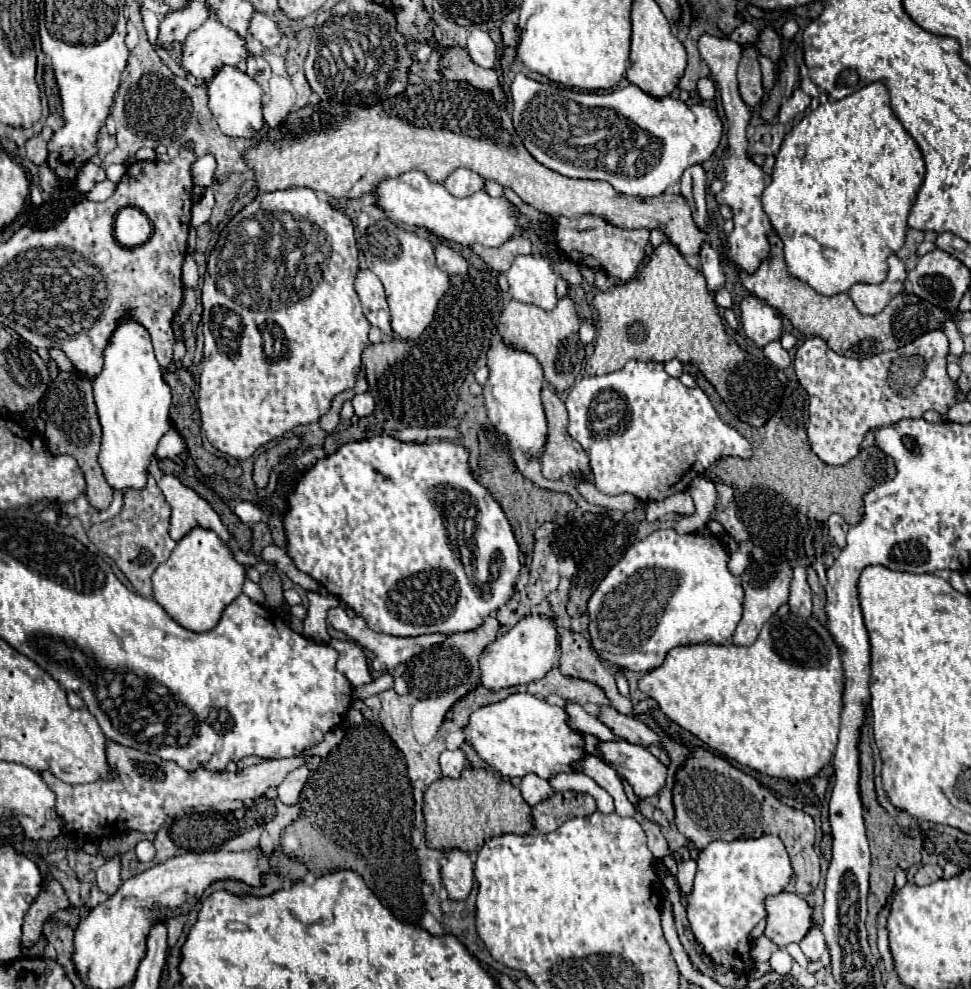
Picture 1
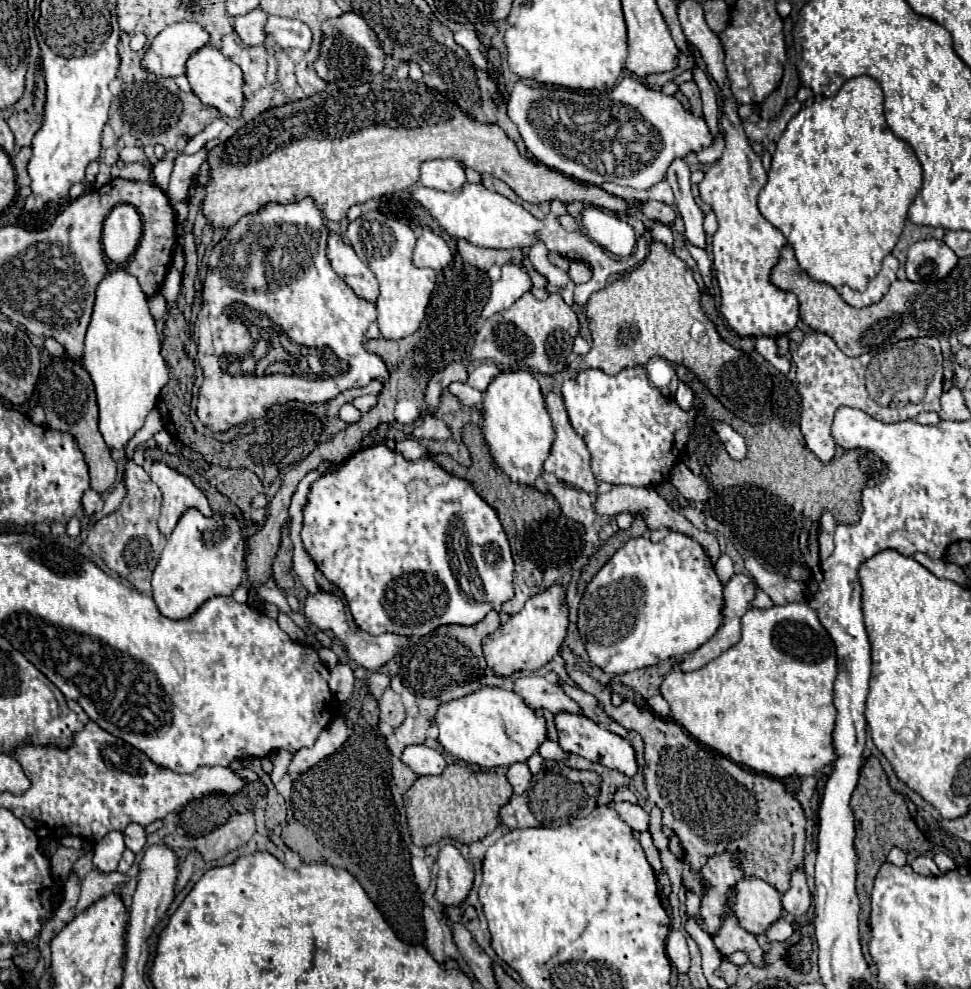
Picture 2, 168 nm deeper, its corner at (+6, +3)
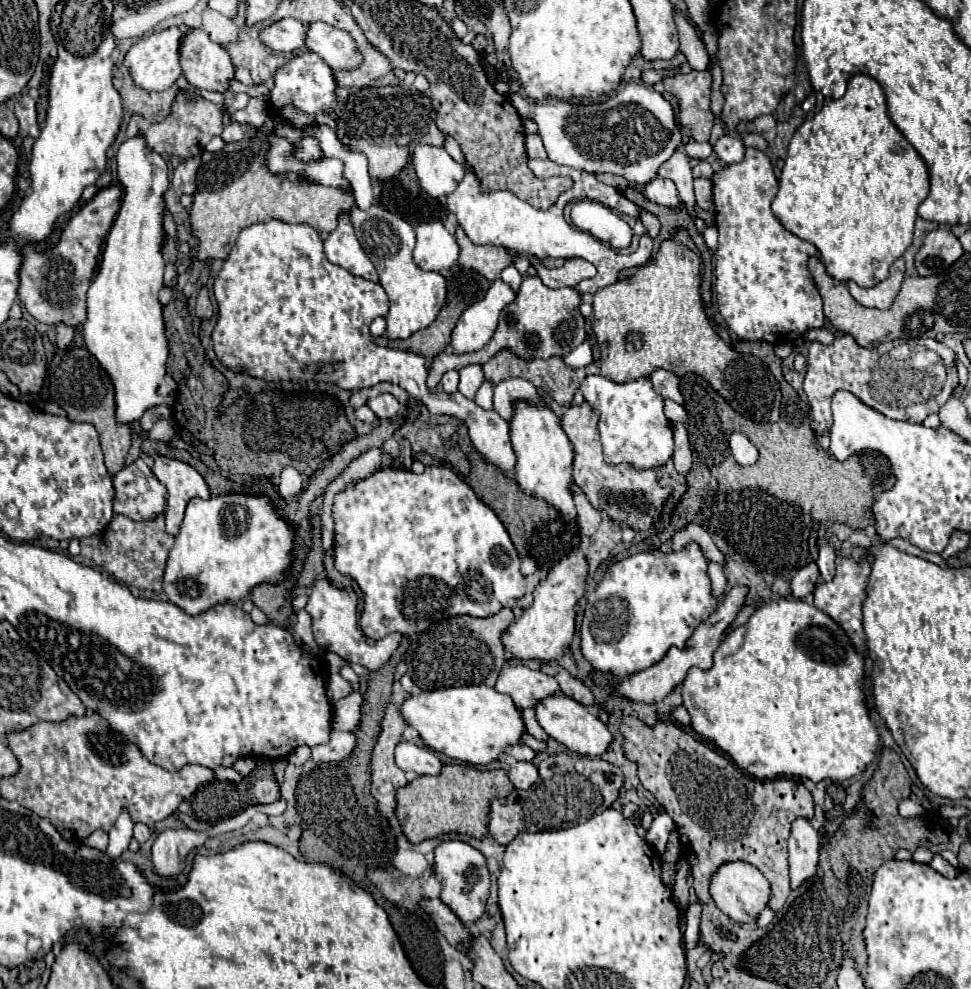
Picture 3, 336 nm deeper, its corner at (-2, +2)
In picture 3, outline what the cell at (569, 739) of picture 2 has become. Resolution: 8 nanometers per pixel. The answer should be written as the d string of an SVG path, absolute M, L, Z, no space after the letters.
M554 693L550 697L544 697L536 703L534 707L536 711L536 721L538 725L556 741L560 741L562 745L566 745L570 751L574 753L580 753L580 755L590 755L590 757L598 757L602 755L610 743L612 743L612 735L610 731L606 729L606 725L598 719L598 715L580 705L578 701L572 701L570 697L564 697L564 693Z

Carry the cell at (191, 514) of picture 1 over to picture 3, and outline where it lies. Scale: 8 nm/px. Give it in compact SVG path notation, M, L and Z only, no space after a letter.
M156 457L154 475L158 477L160 483L166 485L168 489L168 509L166 509L166 531L170 535L176 535L184 517L186 503L192 497L202 497L208 499L210 491L200 473L190 467L184 461L168 459L168 457Z

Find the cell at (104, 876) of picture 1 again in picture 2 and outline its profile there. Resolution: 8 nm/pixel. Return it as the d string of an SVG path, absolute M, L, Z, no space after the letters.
M110 832L110 834L106 834L94 846L94 868L98 872L102 872L102 874L116 872L118 862L122 858L124 850L126 850L126 846L124 846L122 832Z

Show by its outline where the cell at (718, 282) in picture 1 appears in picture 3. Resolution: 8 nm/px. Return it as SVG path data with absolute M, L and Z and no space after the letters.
M676 149L676 153L664 163L660 165L658 169L658 175L660 177L668 177L676 183L678 187L678 193L680 193L680 199L682 203L686 203L688 211L692 213L694 221L696 221L696 227L698 231L704 231L704 221L700 217L694 215L694 205L696 205L696 199L694 199L694 191L692 191L692 167L690 167L690 161L688 161L688 155L686 153L680 153L682 149Z

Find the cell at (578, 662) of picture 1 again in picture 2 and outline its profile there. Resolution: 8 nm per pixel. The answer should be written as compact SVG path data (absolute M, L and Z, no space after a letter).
M564 646L560 650L568 676L584 690L590 692L592 696L598 698L600 706L606 710L608 716L612 716L618 724L622 724L628 730L640 732L644 738L644 754L646 754L646 790L650 800L662 810L662 822L664 826L672 828L676 836L682 842L684 848L684 858L690 862L692 870L698 872L702 864L706 862L708 856L718 854L722 850L730 850L734 854L746 854L746 866L744 872L752 874L756 878L766 880L772 884L780 894L788 890L788 876L796 868L804 866L804 844L806 844L806 816L802 812L802 806L798 800L786 792L784 784L770 778L770 776L760 776L748 770L742 770L738 764L722 756L720 752L696 742L690 734L686 734L676 722L672 720L660 720L648 710L640 710L632 702L624 702L624 706L612 706L610 702L610 690L608 686L596 682L590 674L586 674L578 666L578 656L572 652L570 646Z

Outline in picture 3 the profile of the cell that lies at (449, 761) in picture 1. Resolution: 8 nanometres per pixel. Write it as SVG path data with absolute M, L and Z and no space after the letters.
M414 743L396 745L396 765L402 771L412 771L416 775L438 775L442 769L442 761L432 749Z

